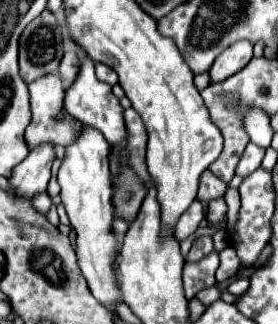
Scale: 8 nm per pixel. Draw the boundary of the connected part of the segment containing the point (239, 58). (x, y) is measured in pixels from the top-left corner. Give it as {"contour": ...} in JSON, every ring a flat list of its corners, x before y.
{"contour":[[237,40,227,50,223,50,221,56,217,56,217,60,213,62,209,70,211,82,221,82,229,78,231,74,239,72,251,58,253,58,253,44,249,40]]}

